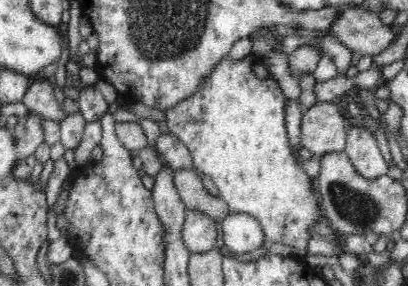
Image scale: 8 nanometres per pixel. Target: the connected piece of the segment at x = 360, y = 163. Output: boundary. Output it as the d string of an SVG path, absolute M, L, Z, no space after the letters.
M348 123L345 151L356 172L364 178L380 178L388 172L386 160L365 125L354 126Z

